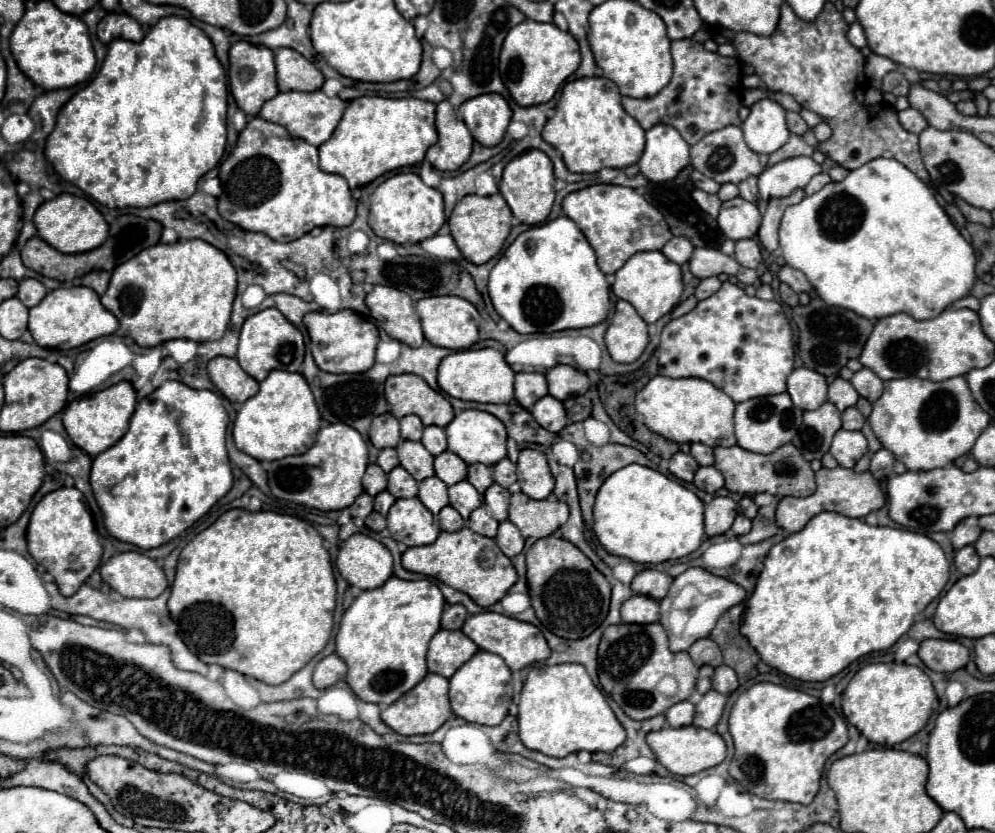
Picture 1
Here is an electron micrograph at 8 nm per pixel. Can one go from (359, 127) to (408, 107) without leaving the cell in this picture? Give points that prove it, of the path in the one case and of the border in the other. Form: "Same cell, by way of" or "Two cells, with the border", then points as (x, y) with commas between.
Same cell, by way of (383, 126)

